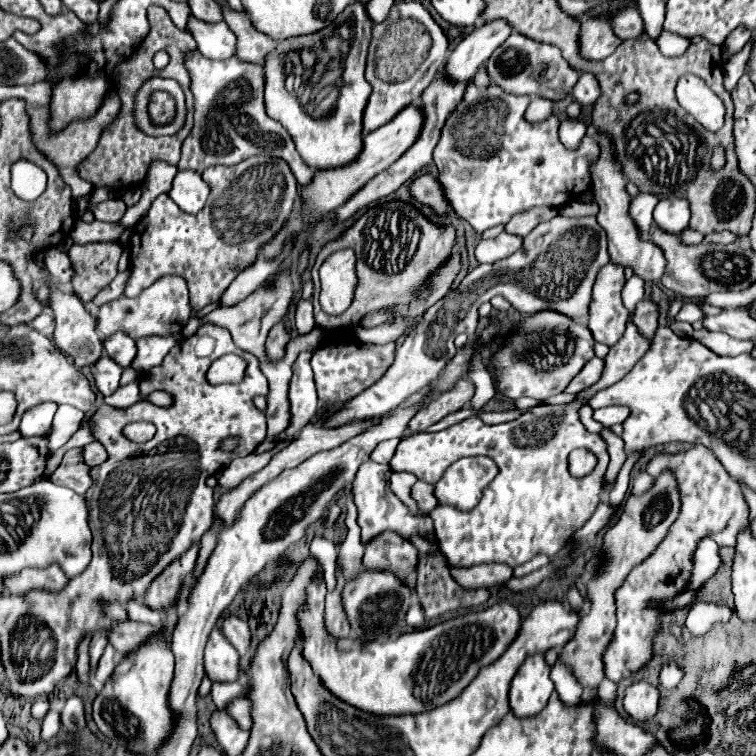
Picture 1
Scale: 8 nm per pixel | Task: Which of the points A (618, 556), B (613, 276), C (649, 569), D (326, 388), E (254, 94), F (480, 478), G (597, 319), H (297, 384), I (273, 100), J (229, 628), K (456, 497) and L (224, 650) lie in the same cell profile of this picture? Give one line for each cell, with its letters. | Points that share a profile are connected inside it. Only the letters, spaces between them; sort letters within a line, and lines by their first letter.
A
B G
C
D
E
F K
H
I
J
L

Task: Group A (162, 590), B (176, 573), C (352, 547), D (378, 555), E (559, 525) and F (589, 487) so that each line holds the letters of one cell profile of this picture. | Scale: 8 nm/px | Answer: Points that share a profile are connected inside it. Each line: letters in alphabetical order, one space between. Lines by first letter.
A B
C
D
E F

